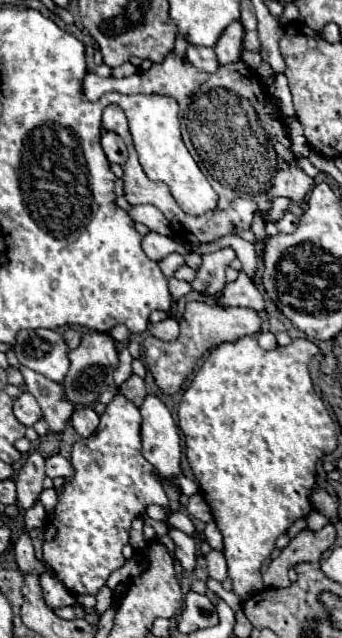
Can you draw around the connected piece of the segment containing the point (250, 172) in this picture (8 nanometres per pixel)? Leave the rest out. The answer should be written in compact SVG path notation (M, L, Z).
M169 54L161 64L153 64L147 72L139 70L129 78L101 78L95 72L87 72L83 78L83 96L99 98L99 90L113 90L119 94L163 94L179 102L183 128L189 136L187 146L211 182L213 190L219 192L219 206L213 212L205 212L201 216L185 214L175 204L173 196L167 194L167 186L151 182L145 172L139 170L137 154L131 150L128 121L119 106L111 104L106 107L102 127L103 130L119 134L129 146L129 158L123 164L121 178L127 202L131 206L151 204L159 208L171 222L173 236L181 240L207 242L205 238L221 238L234 234L238 229L249 229L253 215L269 210L273 198L287 196L293 200L303 200L313 188L313 178L295 168L295 158L289 152L287 128L281 120L279 134L271 134L277 132L277 122L273 112L265 108L267 92L259 78L243 64L243 60L223 66L215 74L197 72L187 64L187 60L175 58L175 54Z

